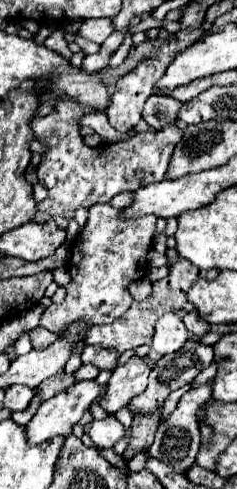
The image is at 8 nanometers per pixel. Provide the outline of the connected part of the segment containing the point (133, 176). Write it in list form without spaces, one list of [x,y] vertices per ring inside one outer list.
[[[66,101],[66,103],[58,103],[52,113],[48,113],[46,117],[36,117],[32,121],[32,129],[38,137],[38,141],[44,141],[48,145],[46,155],[42,157],[42,163],[38,165],[38,181],[48,189],[48,199],[38,203],[38,213],[34,217],[34,221],[48,221],[54,219],[58,227],[68,227],[68,221],[74,217],[74,211],[78,207],[92,207],[96,203],[108,203],[114,195],[122,193],[122,191],[136,191],[148,183],[156,183],[162,181],[168,169],[168,161],[170,155],[178,143],[178,139],[182,139],[182,131],[176,125],[166,125],[160,131],[146,131],[146,133],[138,133],[132,139],[124,139],[120,143],[102,143],[98,147],[88,147],[82,143],[82,135],[80,135],[80,123],[78,119],[82,115],[88,115],[92,111],[86,111],[86,107],[78,107],[78,103],[74,101]]]

